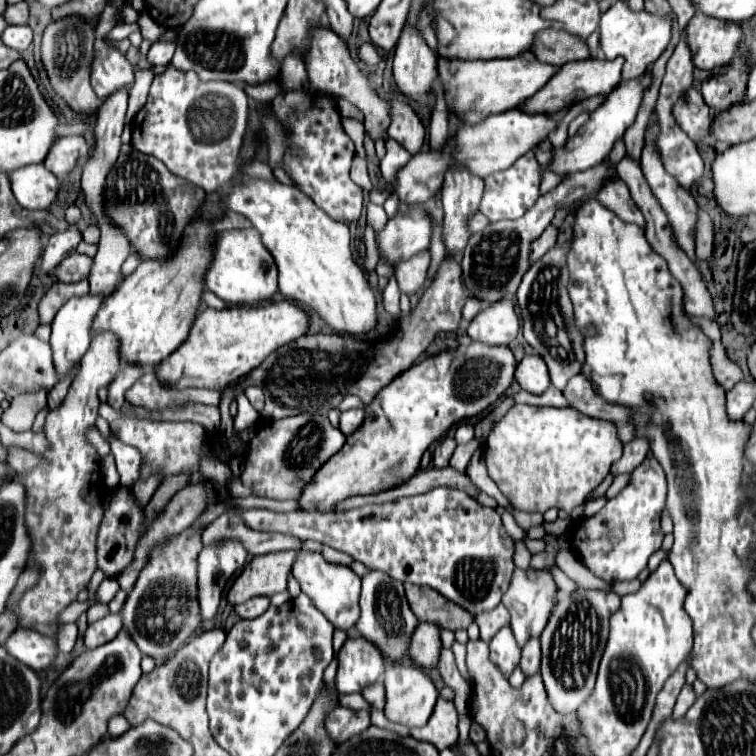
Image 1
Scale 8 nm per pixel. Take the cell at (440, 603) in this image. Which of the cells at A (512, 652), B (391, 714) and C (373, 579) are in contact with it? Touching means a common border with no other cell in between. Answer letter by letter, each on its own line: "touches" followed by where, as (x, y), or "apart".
A: apart
B: apart
C: touches (408, 603)

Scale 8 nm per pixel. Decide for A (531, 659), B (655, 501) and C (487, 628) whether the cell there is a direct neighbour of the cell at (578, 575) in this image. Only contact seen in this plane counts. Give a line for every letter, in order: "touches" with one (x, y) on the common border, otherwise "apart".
A: apart
B: touches (595, 574)
C: apart

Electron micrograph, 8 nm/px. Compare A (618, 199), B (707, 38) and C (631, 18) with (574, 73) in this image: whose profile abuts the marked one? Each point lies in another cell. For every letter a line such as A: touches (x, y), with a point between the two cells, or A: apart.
A: apart
B: apart
C: touches (621, 67)

